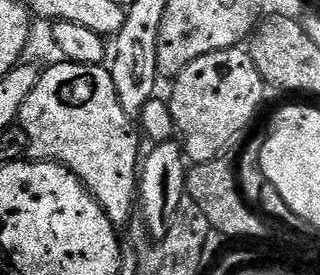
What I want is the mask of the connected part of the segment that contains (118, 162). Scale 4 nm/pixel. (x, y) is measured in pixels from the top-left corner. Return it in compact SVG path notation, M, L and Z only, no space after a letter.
M59 63L41 71L34 90L30 90L30 98L26 98L20 111L18 124L24 127L24 136L28 139L27 155L34 160L50 160L64 165L83 182L112 224L127 225L134 216L132 207L135 209L138 204L138 173L142 167L141 133L133 117L122 110L122 102L118 102L118 90L114 90L114 78L104 64L82 66Z

